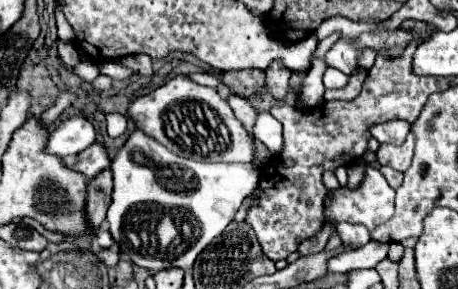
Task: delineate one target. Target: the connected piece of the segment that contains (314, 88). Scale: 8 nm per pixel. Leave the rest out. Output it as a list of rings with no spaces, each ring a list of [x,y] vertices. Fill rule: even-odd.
[[[332,34],[321,40],[315,50],[311,68],[303,80],[300,94],[297,94],[297,101],[302,102],[307,108],[322,106],[325,102],[323,98],[325,86],[322,78],[327,66],[323,57],[339,38],[338,34]]]

